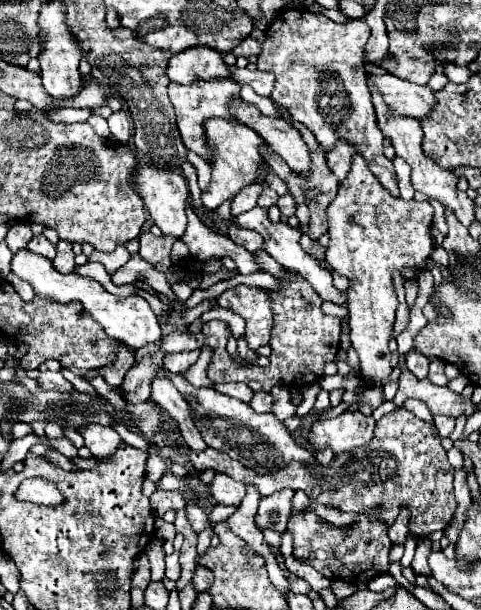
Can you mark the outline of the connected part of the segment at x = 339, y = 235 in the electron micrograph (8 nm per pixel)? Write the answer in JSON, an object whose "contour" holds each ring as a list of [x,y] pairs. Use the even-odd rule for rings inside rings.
{"contour":[[[356,152],[352,156],[352,168],[346,176],[346,180],[340,184],[336,198],[330,202],[326,208],[327,220],[329,224],[328,234],[330,236],[330,246],[326,248],[326,262],[332,266],[332,270],[340,276],[346,276],[350,280],[348,286],[348,302],[346,308],[350,312],[350,338],[352,338],[352,348],[358,352],[360,358],[360,380],[366,386],[380,386],[388,380],[392,374],[392,352],[388,348],[388,342],[392,338],[392,324],[398,308],[398,298],[394,292],[394,272],[402,272],[404,266],[422,270],[426,262],[430,260],[434,242],[430,236],[432,228],[432,206],[430,202],[416,202],[416,200],[402,200],[394,198],[382,184],[380,180],[370,172],[366,158]]]}

